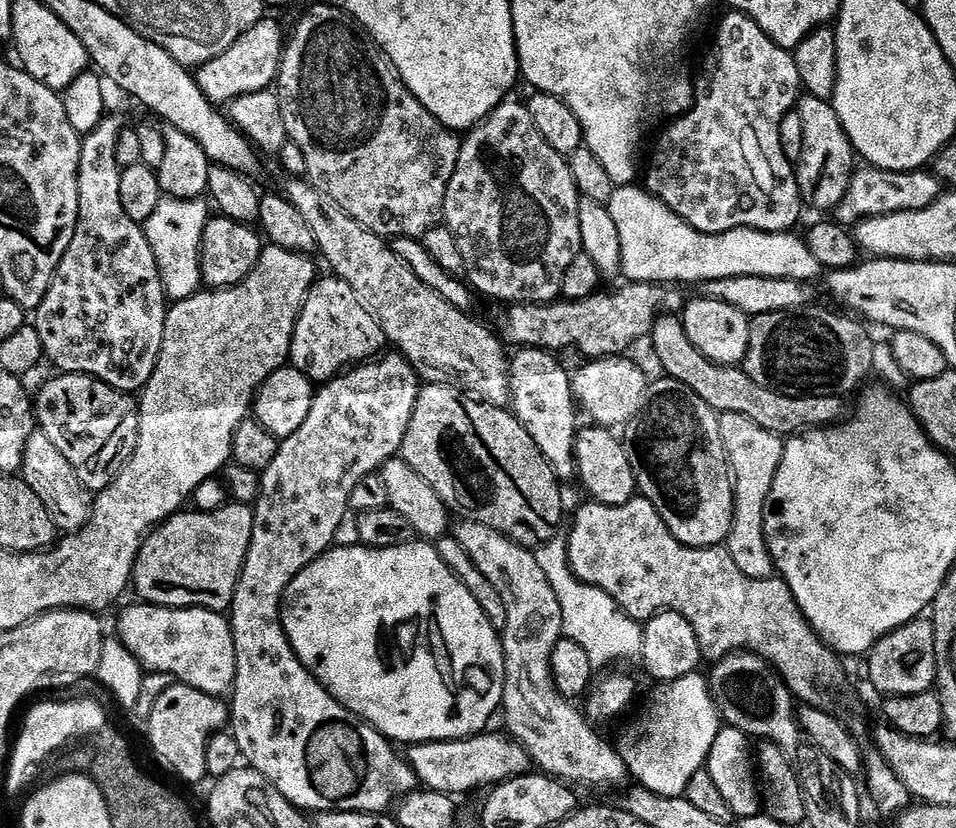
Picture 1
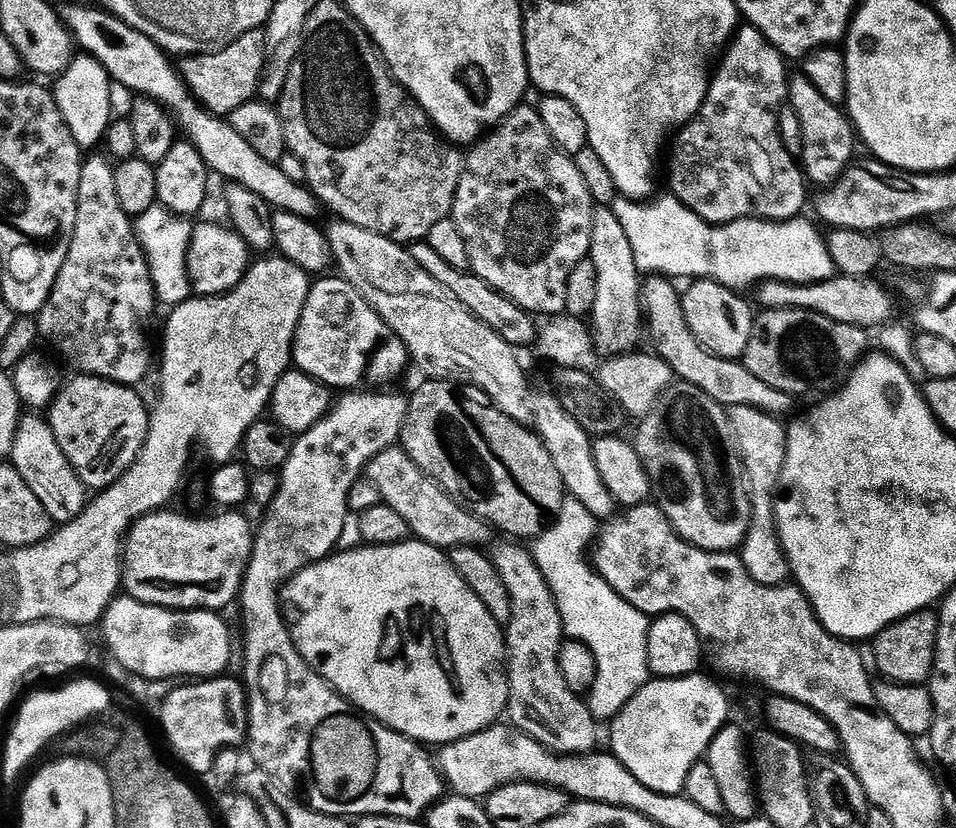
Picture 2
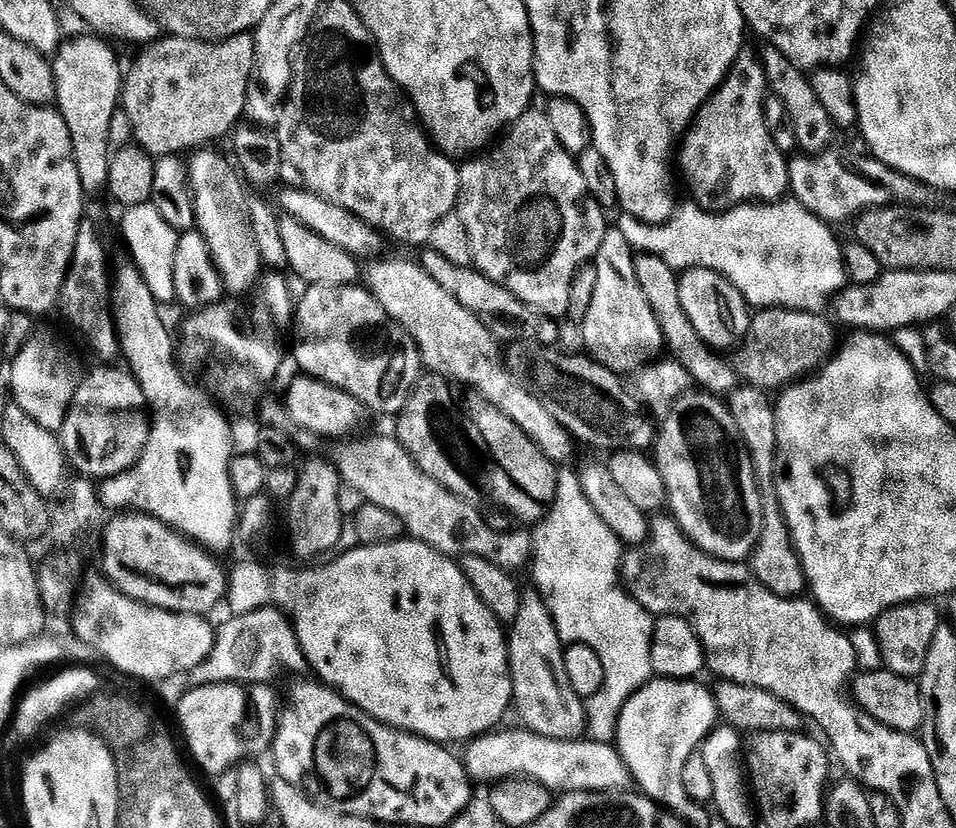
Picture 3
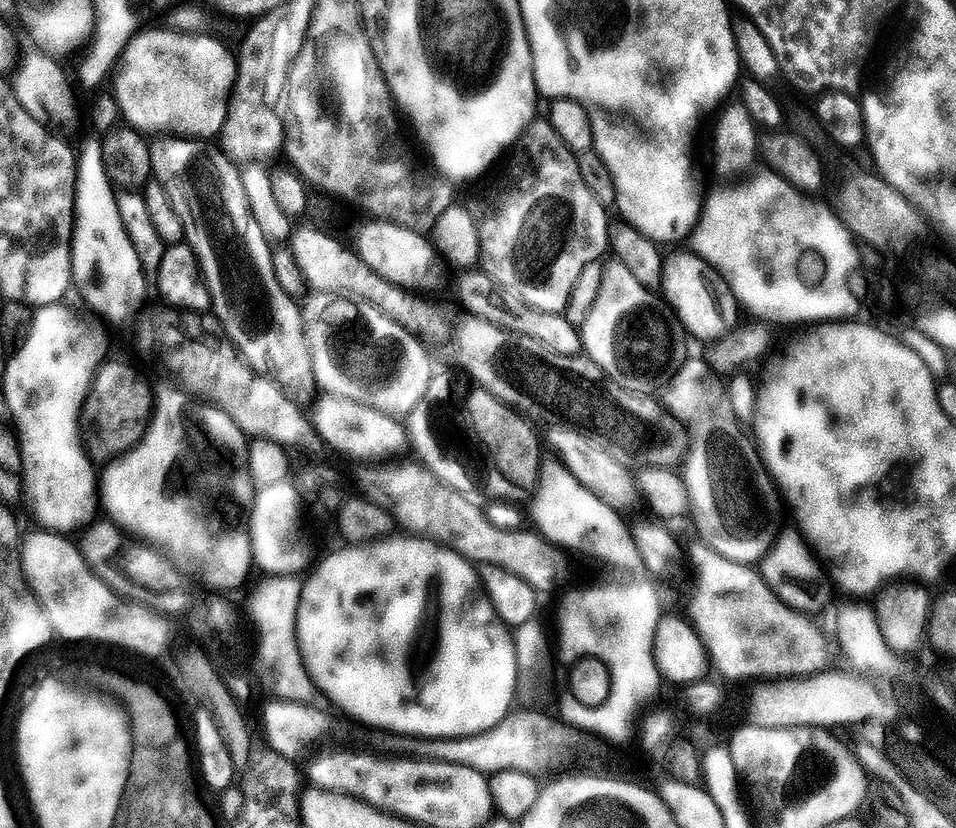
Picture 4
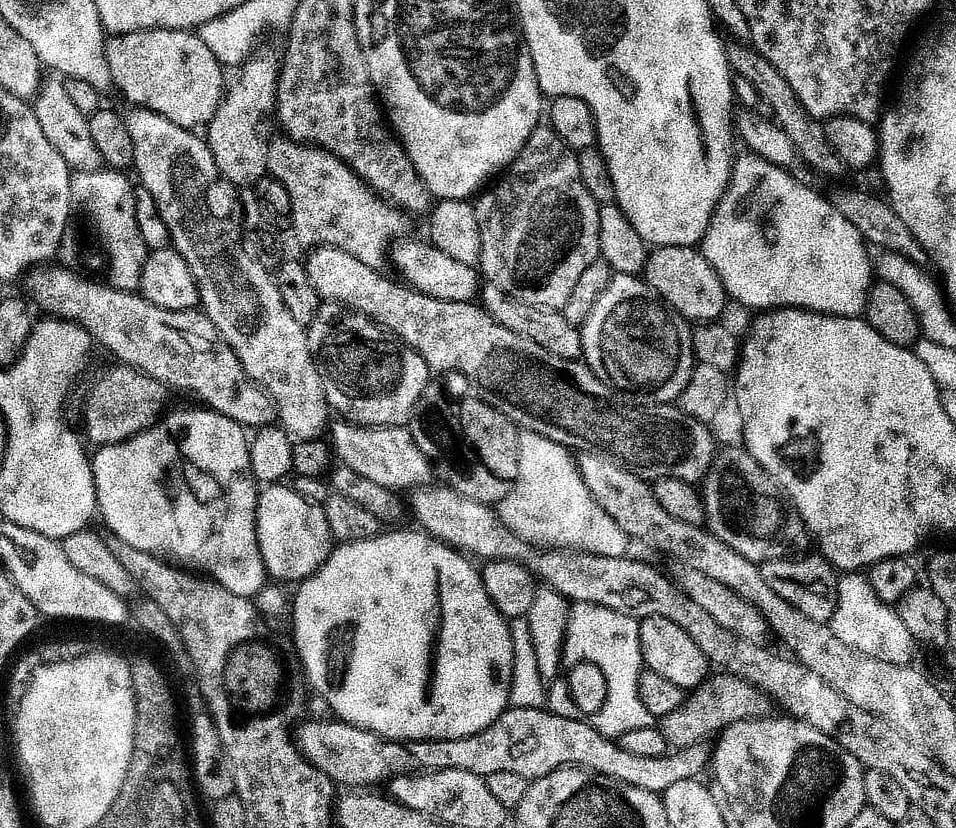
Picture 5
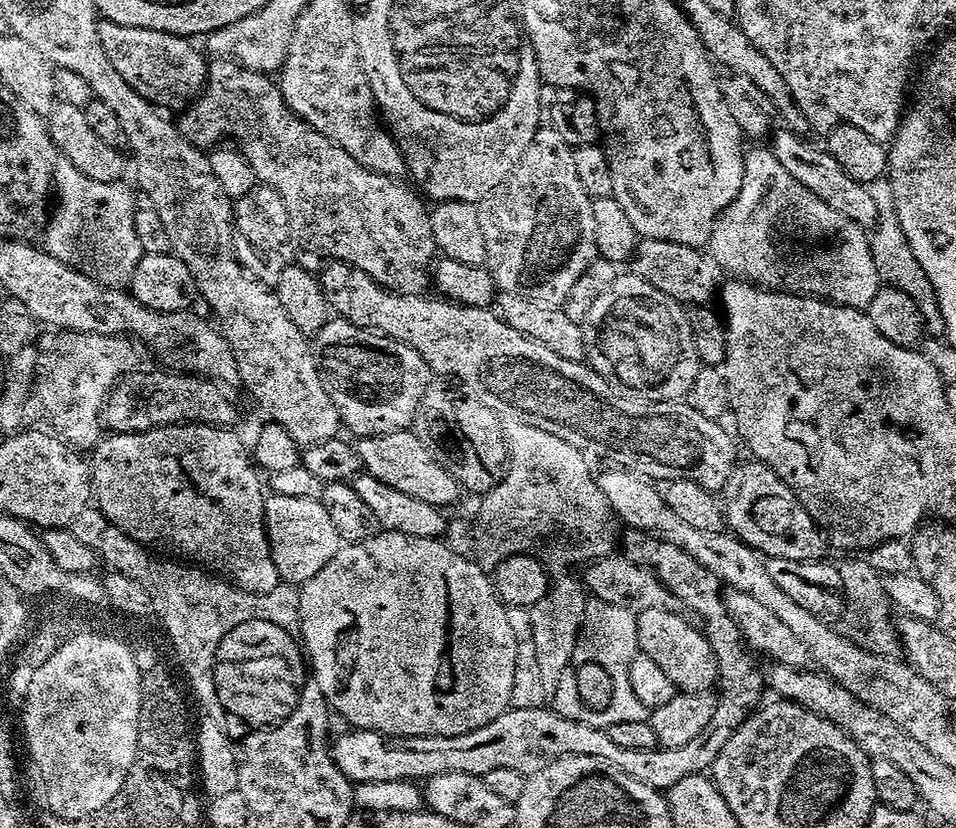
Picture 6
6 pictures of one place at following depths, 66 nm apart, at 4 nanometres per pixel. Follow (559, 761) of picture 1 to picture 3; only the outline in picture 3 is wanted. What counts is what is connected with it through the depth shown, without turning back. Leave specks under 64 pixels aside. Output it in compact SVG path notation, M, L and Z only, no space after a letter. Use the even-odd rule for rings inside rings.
M536 590L525 591L520 598L518 618L511 621L508 638L508 668L512 672L512 704L514 712L520 715L519 723L529 732L536 732L546 738L555 740L578 740L585 735L585 705L578 694L574 694L574 686L570 686L570 678L566 678L564 665L565 643L560 640L555 622L551 618L546 602Z

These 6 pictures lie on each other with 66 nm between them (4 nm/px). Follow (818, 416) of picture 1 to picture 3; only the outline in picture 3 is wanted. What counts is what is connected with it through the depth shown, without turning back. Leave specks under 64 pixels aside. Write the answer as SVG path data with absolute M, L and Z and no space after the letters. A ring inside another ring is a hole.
M648 253L637 255L634 264L642 294L645 295L646 302L650 303L650 308L654 311L654 323L662 329L665 349L669 355L689 372L691 379L703 391L719 396L734 392L740 379L731 363L726 358L724 360L718 357L721 355L709 348L691 325L689 318L686 317L678 293L679 275L677 271L662 259Z

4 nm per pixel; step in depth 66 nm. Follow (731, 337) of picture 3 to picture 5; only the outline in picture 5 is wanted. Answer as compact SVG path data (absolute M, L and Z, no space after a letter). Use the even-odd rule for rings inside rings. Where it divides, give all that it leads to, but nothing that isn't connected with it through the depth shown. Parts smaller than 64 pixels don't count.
M656 248L648 257L646 277L648 284L677 312L695 322L716 322L730 305L728 291L724 289L722 278L710 266L703 251L696 248Z

